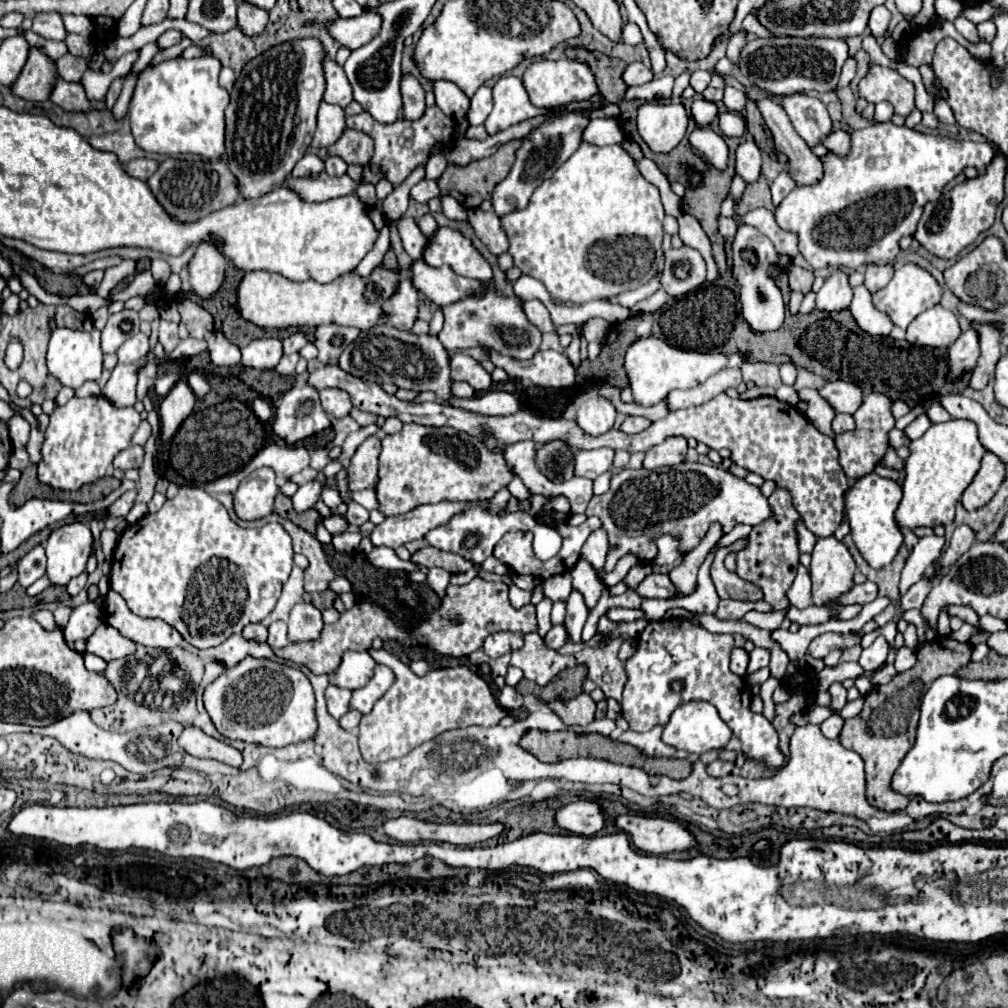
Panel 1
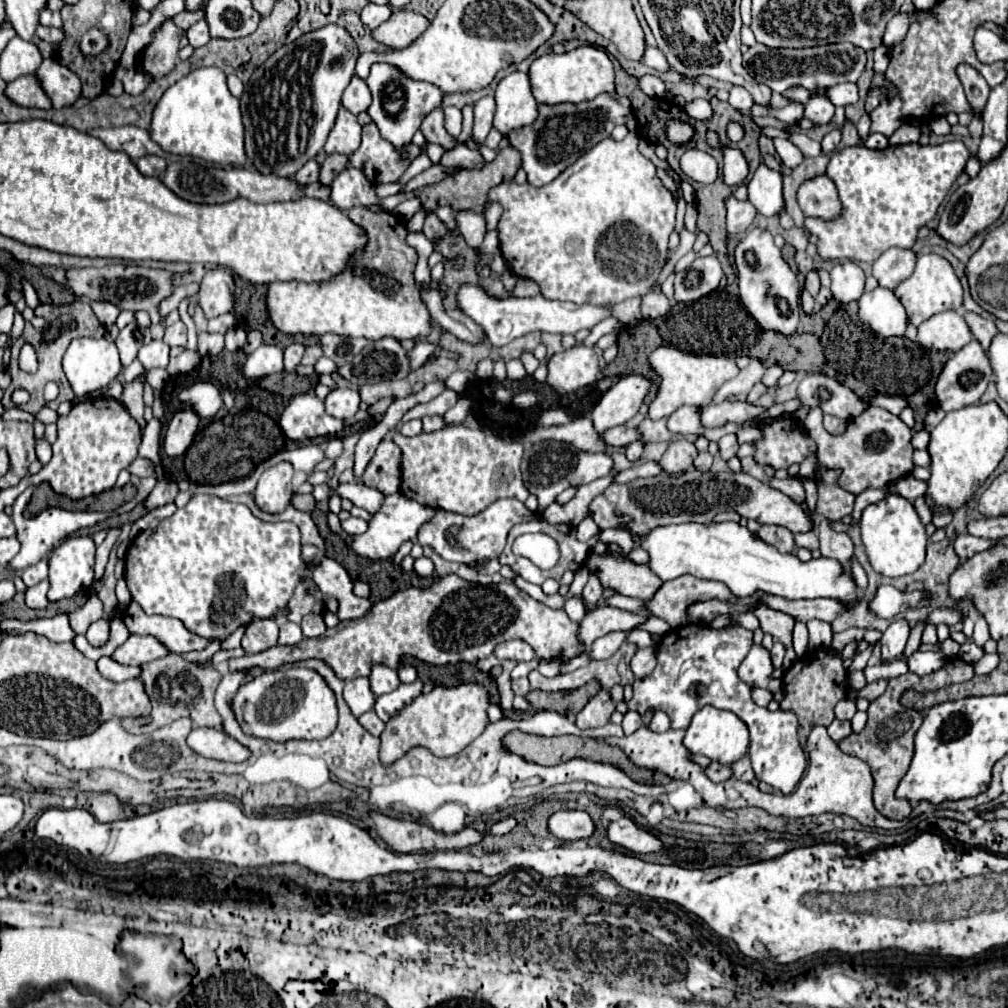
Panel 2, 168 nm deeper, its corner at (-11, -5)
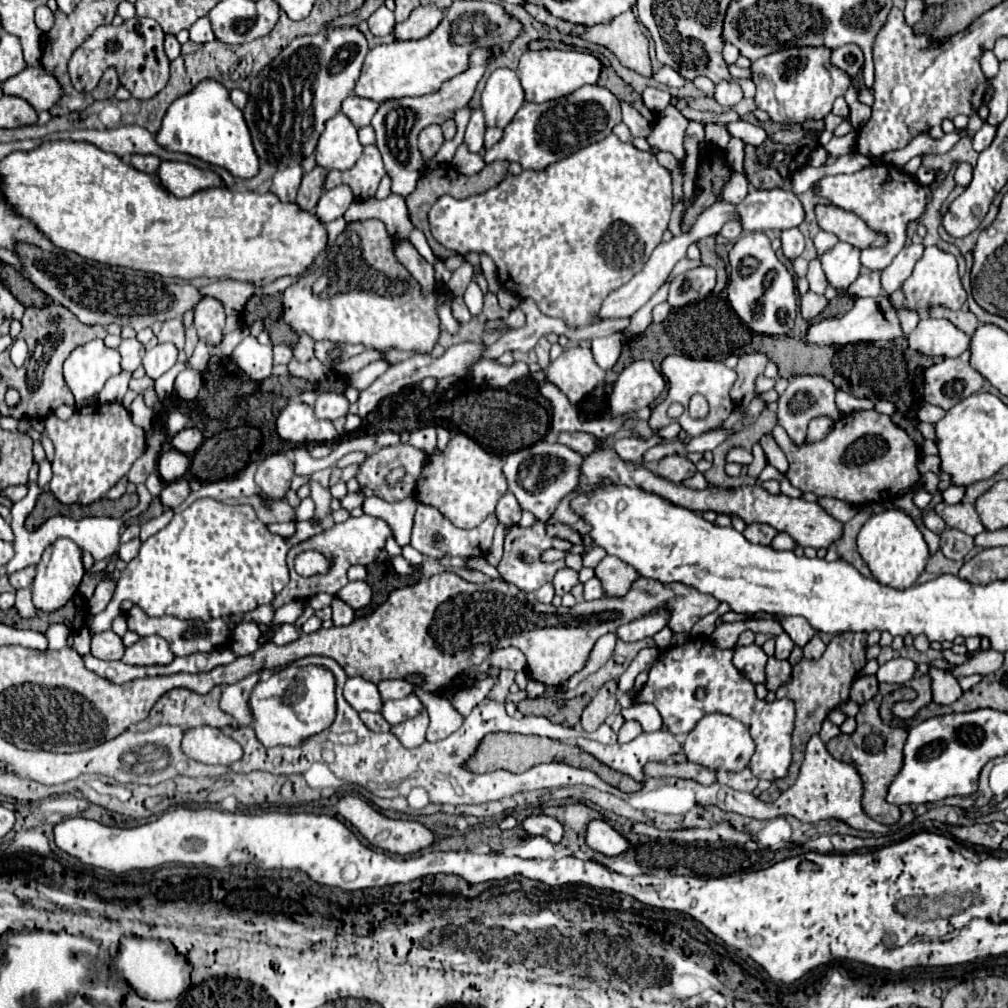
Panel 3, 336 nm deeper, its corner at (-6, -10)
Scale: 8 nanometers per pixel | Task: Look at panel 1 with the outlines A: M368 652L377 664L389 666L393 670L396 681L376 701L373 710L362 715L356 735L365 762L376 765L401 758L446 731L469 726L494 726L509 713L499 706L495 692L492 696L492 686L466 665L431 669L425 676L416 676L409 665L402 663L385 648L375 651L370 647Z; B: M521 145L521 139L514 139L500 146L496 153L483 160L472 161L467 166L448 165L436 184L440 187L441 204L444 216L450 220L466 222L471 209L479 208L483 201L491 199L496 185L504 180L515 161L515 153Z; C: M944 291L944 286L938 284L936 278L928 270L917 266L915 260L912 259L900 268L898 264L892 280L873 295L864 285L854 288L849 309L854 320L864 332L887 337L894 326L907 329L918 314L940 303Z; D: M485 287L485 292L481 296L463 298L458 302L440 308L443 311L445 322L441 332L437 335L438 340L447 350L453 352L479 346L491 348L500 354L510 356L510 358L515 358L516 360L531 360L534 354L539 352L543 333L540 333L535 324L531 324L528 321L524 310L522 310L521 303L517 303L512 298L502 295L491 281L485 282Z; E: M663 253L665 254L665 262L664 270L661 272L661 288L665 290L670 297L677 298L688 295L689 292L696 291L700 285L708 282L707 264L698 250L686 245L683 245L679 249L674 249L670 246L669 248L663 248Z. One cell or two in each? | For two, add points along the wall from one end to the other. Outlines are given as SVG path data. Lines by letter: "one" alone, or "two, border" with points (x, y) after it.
A: one
B: two, border (441, 196), (451, 195), (467, 210)
C: two, border (873, 295), (871, 297), (873, 304), (883, 311), (895, 325)
D: one
E: one

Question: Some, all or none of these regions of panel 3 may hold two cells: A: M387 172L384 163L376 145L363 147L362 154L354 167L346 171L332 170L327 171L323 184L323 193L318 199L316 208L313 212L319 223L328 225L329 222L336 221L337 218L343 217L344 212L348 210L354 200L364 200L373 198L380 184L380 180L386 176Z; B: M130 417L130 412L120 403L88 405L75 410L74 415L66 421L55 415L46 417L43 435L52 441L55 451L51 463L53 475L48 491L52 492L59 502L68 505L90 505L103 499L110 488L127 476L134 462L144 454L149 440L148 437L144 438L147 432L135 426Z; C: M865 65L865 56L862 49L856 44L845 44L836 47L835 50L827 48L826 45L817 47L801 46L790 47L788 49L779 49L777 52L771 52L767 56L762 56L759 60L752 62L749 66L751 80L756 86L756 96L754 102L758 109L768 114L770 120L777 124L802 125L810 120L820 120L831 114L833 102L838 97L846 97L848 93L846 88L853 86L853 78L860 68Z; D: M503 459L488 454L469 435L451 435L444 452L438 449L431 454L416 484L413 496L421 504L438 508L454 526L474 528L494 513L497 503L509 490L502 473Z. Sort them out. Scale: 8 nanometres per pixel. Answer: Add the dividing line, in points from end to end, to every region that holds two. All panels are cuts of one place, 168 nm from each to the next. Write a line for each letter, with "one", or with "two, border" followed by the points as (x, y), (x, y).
A: two, border (323, 191), (344, 184), (350, 189), (355, 198)
B: one
C: two, border (832, 50), (829, 58), (831, 63), (843, 69), (851, 77)
D: one

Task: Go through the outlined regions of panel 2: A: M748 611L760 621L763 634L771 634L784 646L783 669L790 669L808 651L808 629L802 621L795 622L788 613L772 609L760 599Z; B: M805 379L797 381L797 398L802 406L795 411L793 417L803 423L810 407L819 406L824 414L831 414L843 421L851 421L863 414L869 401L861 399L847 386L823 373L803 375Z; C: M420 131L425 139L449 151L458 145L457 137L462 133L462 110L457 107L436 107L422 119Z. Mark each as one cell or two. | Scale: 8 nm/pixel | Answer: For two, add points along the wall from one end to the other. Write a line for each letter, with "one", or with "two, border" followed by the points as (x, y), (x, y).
A: two, border (796, 622), (792, 630), (792, 646), (794, 653), (798, 657)
B: one
C: two, border (442, 108), (443, 127), (456, 138)

